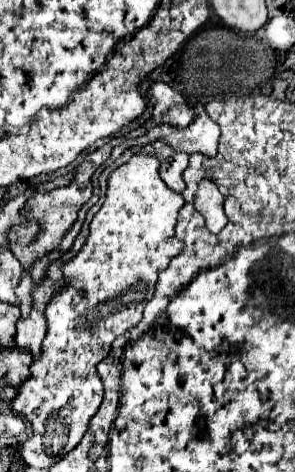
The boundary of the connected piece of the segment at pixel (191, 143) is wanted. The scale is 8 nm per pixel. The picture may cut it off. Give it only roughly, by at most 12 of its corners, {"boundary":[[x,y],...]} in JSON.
{"boundary":[[197,111],[187,129],[159,125],[143,143],[163,139],[179,153],[215,157],[219,125]]}

